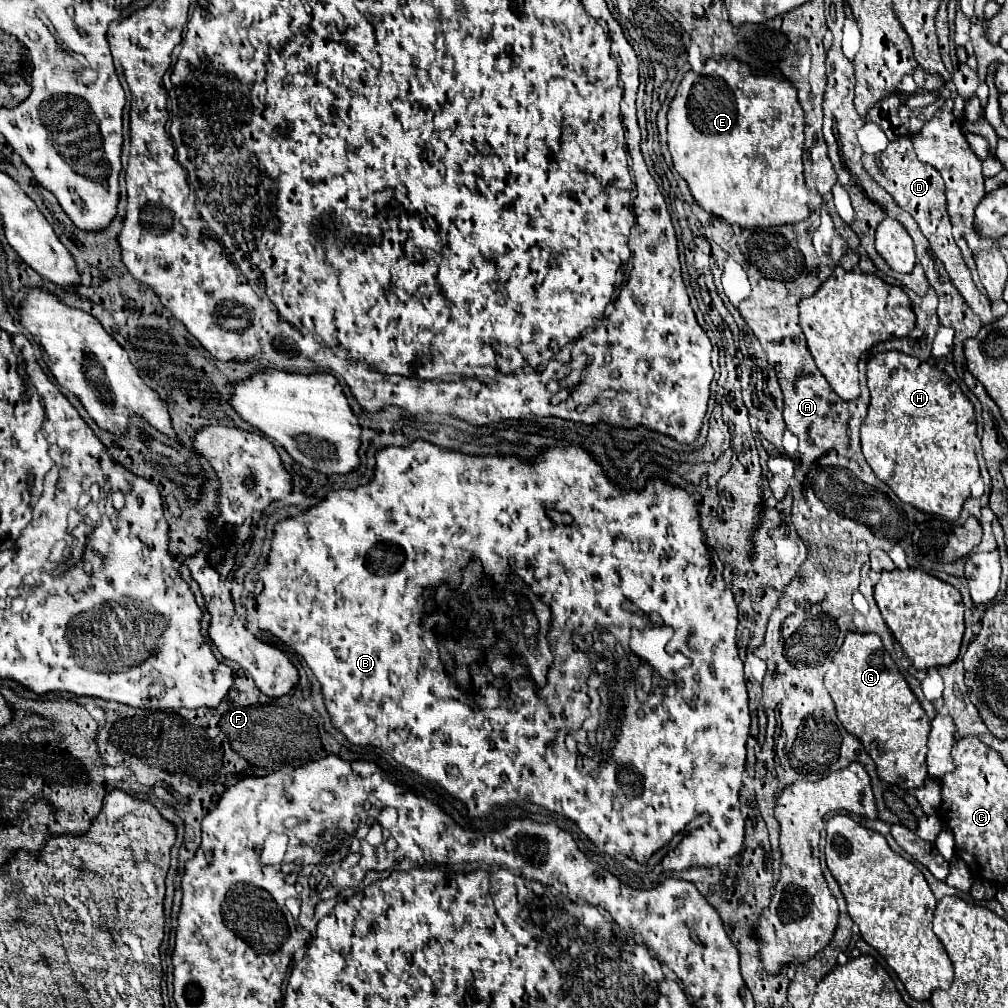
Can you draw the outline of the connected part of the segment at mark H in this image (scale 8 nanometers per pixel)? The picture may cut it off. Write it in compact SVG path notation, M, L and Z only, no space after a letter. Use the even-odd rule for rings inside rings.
M888 351L872 356L866 364L867 386L870 391L868 415L860 427L862 453L880 481L916 509L932 515L940 515L948 521L960 517L962 505L968 499L974 481L978 481L978 459L976 459L976 419L974 405L962 393L960 385L950 379L944 371L910 357L900 351Z

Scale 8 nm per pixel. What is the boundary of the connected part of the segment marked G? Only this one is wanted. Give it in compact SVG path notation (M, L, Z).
M850 631L844 645L834 655L824 675L824 683L836 703L840 723L862 741L864 749L878 765L880 779L902 789L922 787L928 777L926 743L930 721L906 679L894 665L890 653L884 649L882 639L874 633Z

